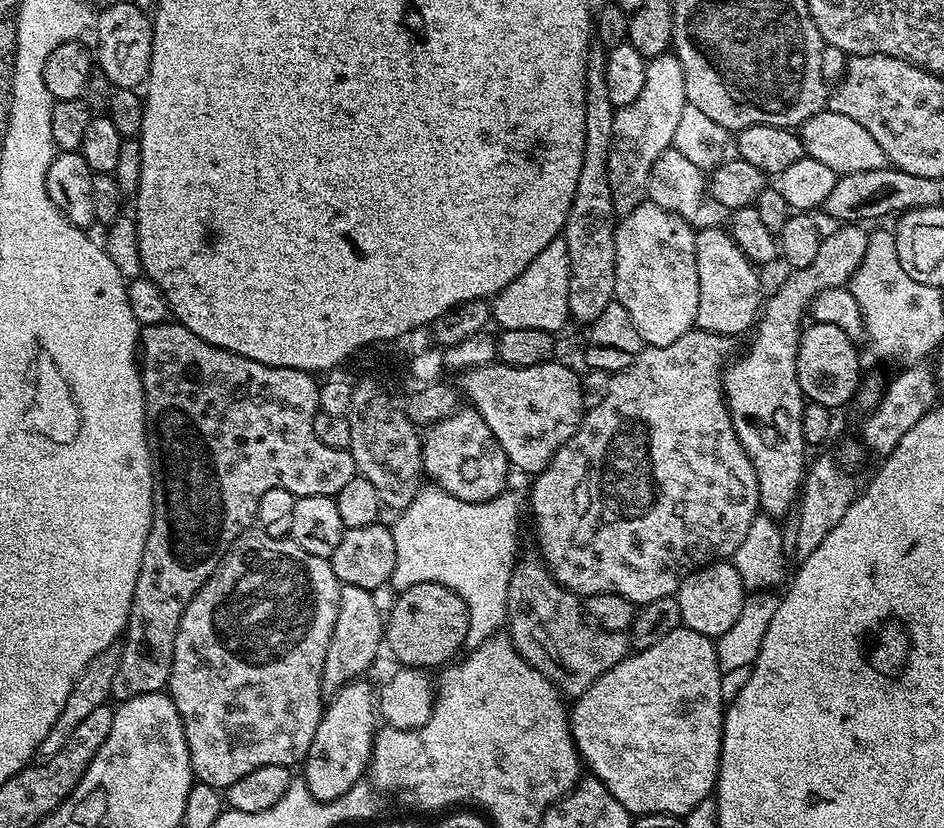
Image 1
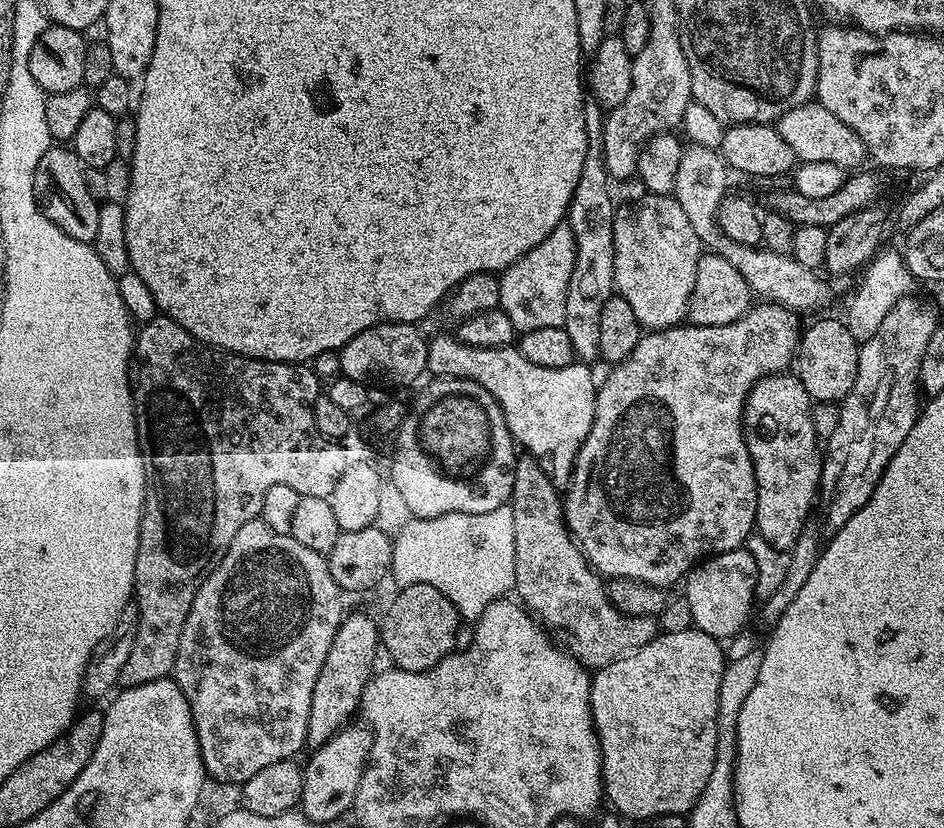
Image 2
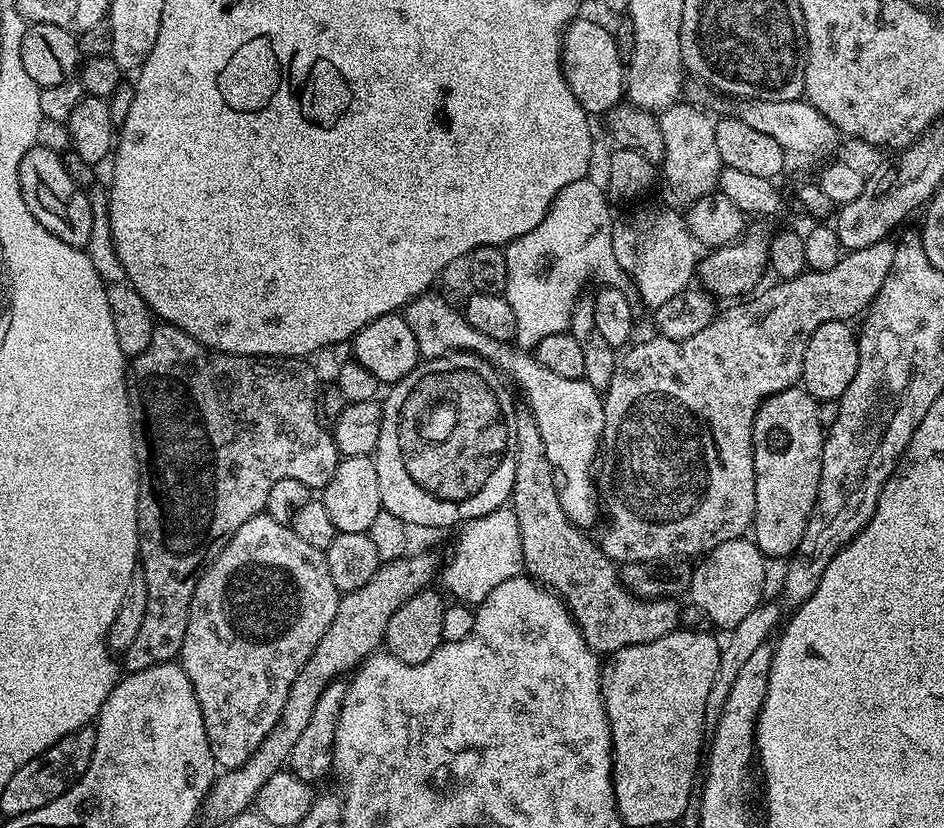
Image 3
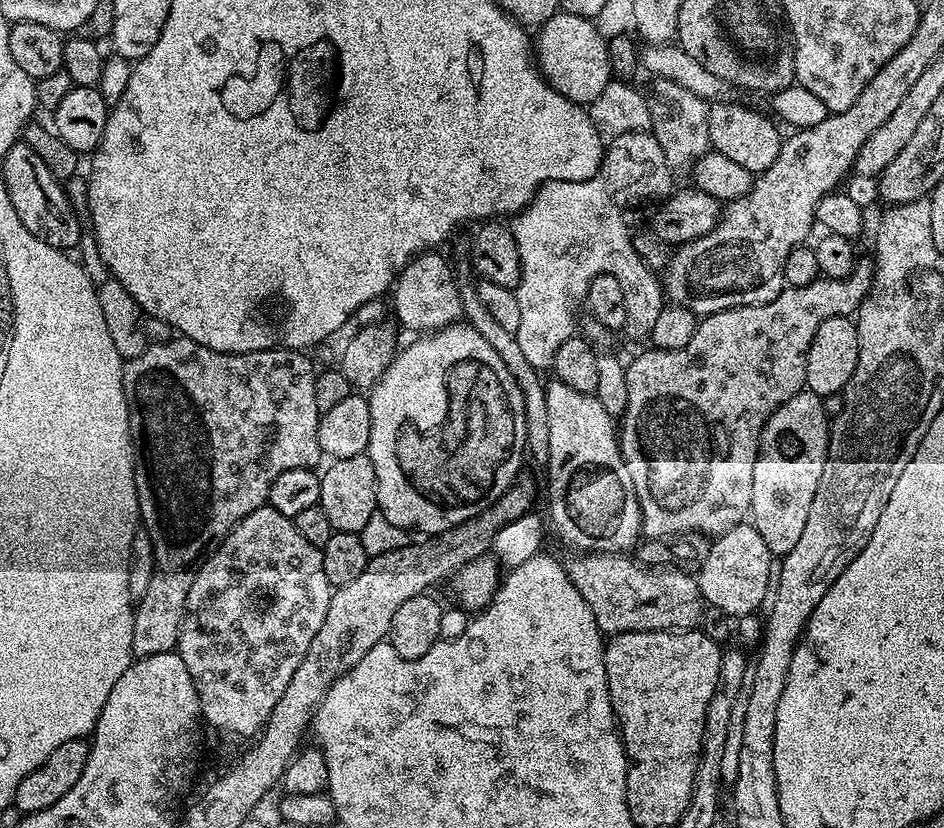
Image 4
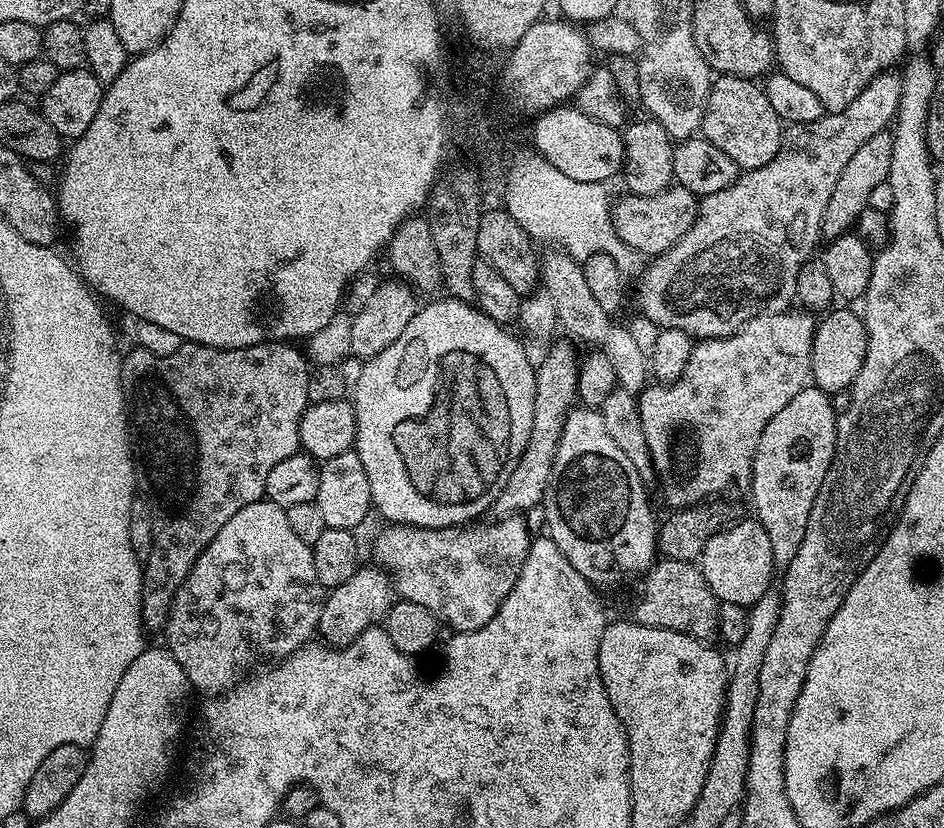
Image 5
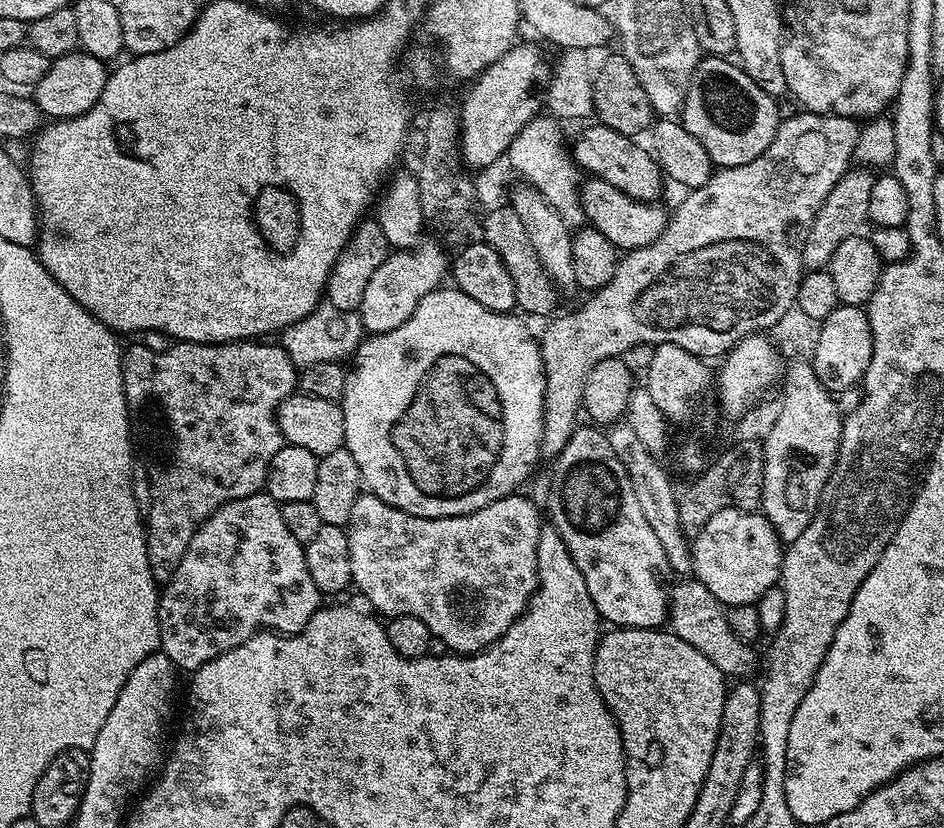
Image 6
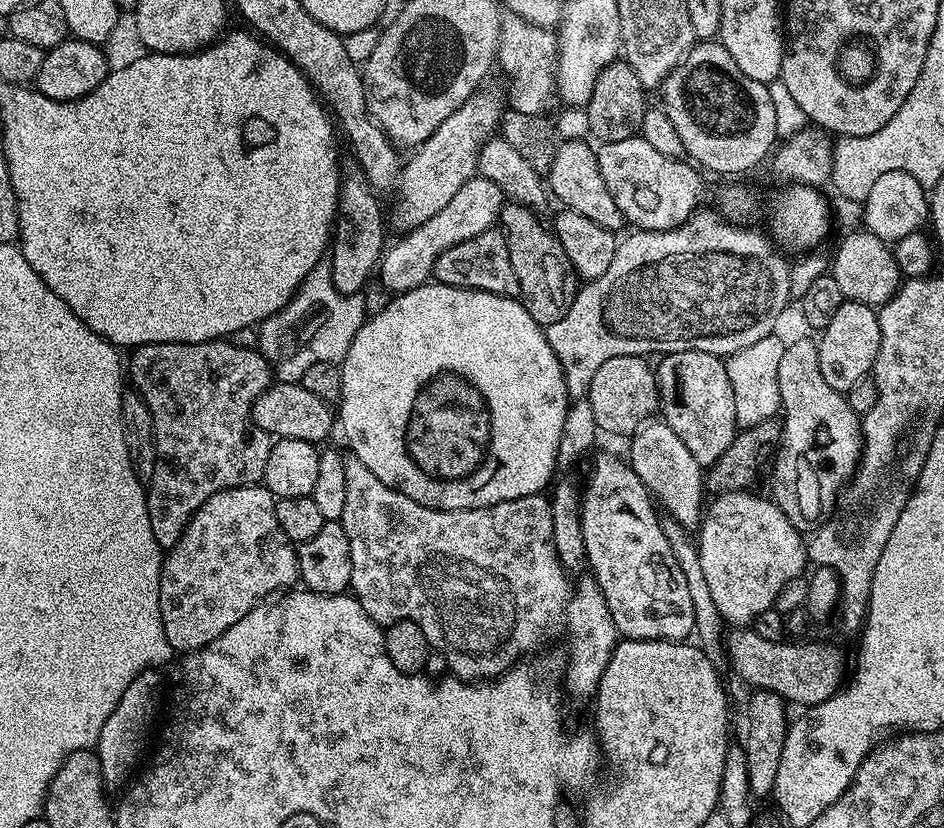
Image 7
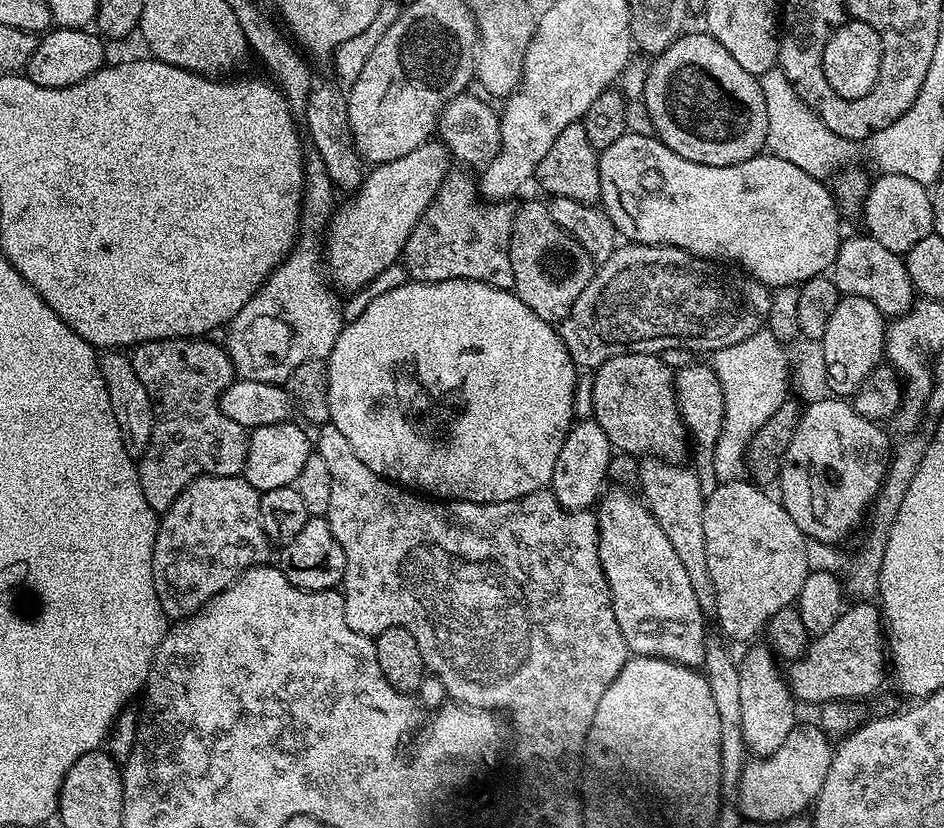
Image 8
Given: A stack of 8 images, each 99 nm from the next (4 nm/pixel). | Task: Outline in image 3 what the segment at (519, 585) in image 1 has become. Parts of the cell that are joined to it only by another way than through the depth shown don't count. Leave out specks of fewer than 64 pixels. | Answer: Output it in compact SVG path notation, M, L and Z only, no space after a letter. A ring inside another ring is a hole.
M527 406L516 408L514 439L516 457L510 507L517 516L518 531L521 534L523 571L539 584L543 584L545 588L551 588L564 601L572 619L583 632L589 648L597 654L620 652L626 646L652 644L654 638L673 635L680 624L681 605L672 598L643 600L640 596L629 592L620 581L620 570L616 561L611 560L600 549L599 543L593 537L592 540L588 537L587 531L577 528L574 522L570 522L570 518L566 518L566 510L562 510L562 502L558 498L550 458L546 458L542 433L538 431L538 422L534 422L532 411Z

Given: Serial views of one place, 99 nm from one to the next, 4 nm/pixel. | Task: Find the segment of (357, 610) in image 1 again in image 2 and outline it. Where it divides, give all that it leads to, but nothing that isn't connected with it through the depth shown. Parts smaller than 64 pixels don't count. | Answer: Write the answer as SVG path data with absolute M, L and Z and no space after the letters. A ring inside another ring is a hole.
M349 611L330 642L330 651L322 670L318 670L318 682L314 682L314 694L310 698L310 722L306 722L307 747L315 750L330 742L338 730L342 730L352 719L360 706L360 699L368 681L374 675L372 663L376 660L376 648L381 647L377 621L364 612Z

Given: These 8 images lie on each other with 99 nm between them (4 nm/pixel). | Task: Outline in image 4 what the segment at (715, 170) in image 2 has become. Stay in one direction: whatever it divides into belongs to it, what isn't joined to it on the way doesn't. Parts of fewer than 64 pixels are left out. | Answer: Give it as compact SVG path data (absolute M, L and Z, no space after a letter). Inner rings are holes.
M667 78L651 81L652 92L647 93L652 119L651 133L656 136L666 162L677 173L687 173L710 150L710 122L708 121L709 101L690 94L686 86Z

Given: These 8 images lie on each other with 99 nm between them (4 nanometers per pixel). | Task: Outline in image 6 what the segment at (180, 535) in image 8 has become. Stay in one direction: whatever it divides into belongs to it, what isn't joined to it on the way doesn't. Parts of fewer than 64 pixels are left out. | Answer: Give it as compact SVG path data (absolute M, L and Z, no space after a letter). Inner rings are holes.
M261 490L252 496L247 496L241 500L232 500L229 504L223 504L218 511L210 517L206 523L190 538L190 546L186 546L186 554L182 554L182 562L178 562L178 570L174 570L172 579L163 585L158 596L158 626L160 627L159 651L170 658L170 662L175 664L177 669L186 670L191 674L196 669L201 668L206 662L218 658L223 652L228 652L234 646L246 642L250 637L255 636L261 629L277 634L291 634L301 632L308 624L310 618L322 606L322 594L316 586L314 580L310 578L310 572L306 566L304 557L305 545L298 542L286 530L286 522L282 522L282 510L280 504L268 495L267 491Z

